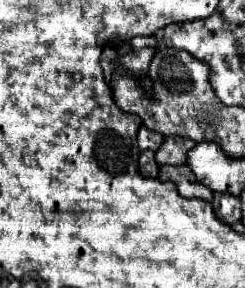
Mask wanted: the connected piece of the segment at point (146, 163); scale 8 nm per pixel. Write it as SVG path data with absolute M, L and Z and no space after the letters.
M146 150L140 154L140 174L146 178L158 178L160 174L160 166L154 160L154 152Z

